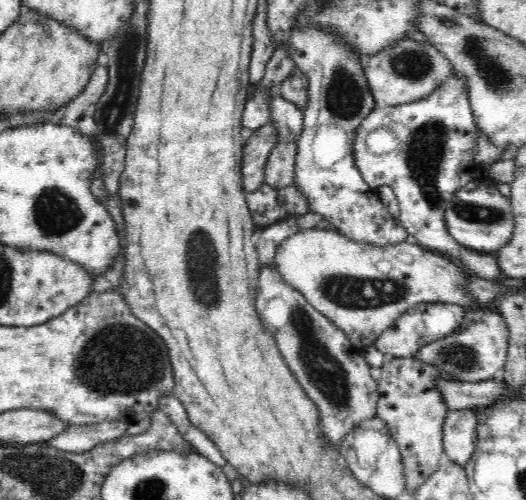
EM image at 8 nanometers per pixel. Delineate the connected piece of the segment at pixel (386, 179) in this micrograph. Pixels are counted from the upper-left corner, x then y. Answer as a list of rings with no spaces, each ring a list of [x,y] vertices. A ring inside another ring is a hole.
[[[451,75],[441,87],[437,87],[435,91],[423,99],[398,106],[373,108],[359,124],[356,137],[353,137],[353,156],[355,156],[357,170],[361,172],[362,178],[372,189],[378,189],[383,185],[392,187],[400,205],[400,222],[409,235],[417,238],[421,246],[461,264],[473,276],[487,280],[507,279],[501,272],[497,259],[493,259],[492,255],[465,248],[451,237],[449,230],[447,230],[447,224],[445,224],[446,206],[449,201],[454,199],[459,189],[465,187],[474,178],[476,172],[483,170],[483,166],[474,163],[479,137],[480,131],[477,128],[474,111],[469,101],[466,79]],[[381,128],[391,129],[394,133],[405,133],[405,143],[401,141],[397,148],[389,151],[388,154],[375,155],[370,153],[366,147],[365,139],[371,132]]]

